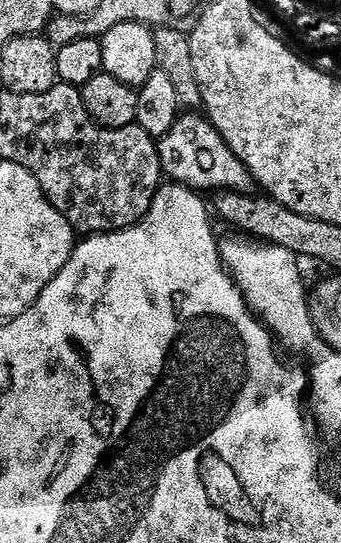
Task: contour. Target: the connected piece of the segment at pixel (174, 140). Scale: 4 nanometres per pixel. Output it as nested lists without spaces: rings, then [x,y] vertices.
[[[185,112],[178,117],[177,123],[157,142],[161,161],[161,173],[170,183],[188,186],[191,190],[240,191],[250,189],[249,169],[231,152],[223,136],[213,127],[208,117],[197,112]]]

